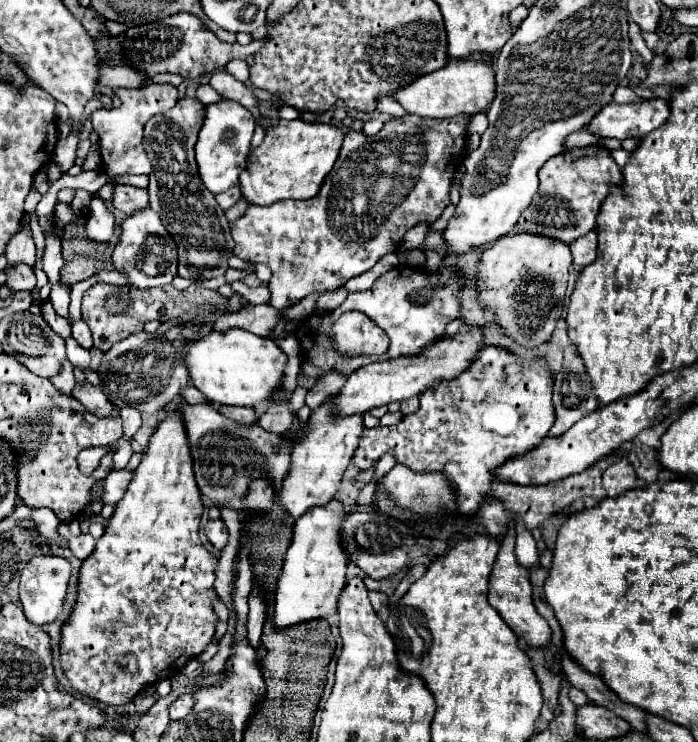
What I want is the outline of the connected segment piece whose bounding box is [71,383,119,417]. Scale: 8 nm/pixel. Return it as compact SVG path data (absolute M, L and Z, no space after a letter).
M91 383L75 385L71 395L77 397L85 409L97 413L97 417L109 417L109 413L119 411L119 407L113 407L113 403L103 395L103 391L99 387L93 387Z

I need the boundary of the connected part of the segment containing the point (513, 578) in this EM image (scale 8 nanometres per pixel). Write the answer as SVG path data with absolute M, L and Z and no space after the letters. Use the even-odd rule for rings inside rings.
M509 529L505 539L501 541L501 549L499 549L497 561L493 565L493 575L491 575L491 583L489 583L489 603L501 613L501 617L513 629L513 633L517 633L517 637L521 637L531 649L547 649L551 643L551 629L547 625L547 621L535 609L535 603L531 597L531 583L527 577L529 573L527 573L527 569L517 565L513 547L515 547L515 533L513 533L513 529Z

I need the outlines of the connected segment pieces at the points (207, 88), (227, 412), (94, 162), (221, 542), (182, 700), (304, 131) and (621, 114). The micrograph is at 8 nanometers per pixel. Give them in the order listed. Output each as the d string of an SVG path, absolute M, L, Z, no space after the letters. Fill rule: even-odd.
M199 85L195 97L201 99L203 105L209 105L209 103L215 103L215 101L221 101L221 99L223 99L211 85Z
M219 407L219 411L225 417L233 419L233 421L237 421L241 425L257 423L257 413L255 413L255 409L249 409L249 407Z
M97 143L91 145L87 157L85 157L85 163L83 163L83 169L97 169L97 165L101 165L101 155L99 155L99 147Z
M223 519L207 521L207 525L205 525L205 535L207 535L207 539L209 539L217 549L223 549L223 547L227 545L227 539L229 539L229 531L227 531Z
M185 693L185 695L181 695L179 699L175 699L171 703L169 717L171 719L181 719L181 717L187 717L191 711L193 711L193 695L191 693Z
M303 119L281 121L279 125L269 127L265 141L257 149L251 149L247 169L239 177L239 183L243 187L243 197L253 205L271 205L273 201L281 201L281 199L311 199L311 197L315 197L323 179L329 175L329 171L333 169L333 165L339 157L343 137L345 137L345 133L337 125L307 123Z
M651 99L647 103L629 103L617 105L609 103L593 121L589 123L589 131L601 137L615 137L619 141L627 137L643 137L669 119L669 101L667 99Z

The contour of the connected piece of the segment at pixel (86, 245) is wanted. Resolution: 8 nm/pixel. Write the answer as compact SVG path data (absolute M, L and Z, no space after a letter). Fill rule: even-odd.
M75 219L71 225L63 231L63 271L61 281L63 283L79 283L83 279L89 279L101 269L113 269L111 253L113 243L93 243L87 239L83 229L83 219ZM95 271L95 273L93 273Z

